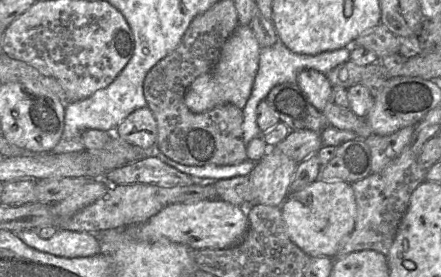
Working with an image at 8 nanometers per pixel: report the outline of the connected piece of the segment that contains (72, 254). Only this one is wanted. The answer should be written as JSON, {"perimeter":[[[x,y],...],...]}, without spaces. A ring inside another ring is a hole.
{"perimeter":[[[38,230],[16,232],[19,239],[36,250],[65,258],[79,258],[96,255],[100,245],[96,234],[57,230],[49,239],[43,239]]]}

